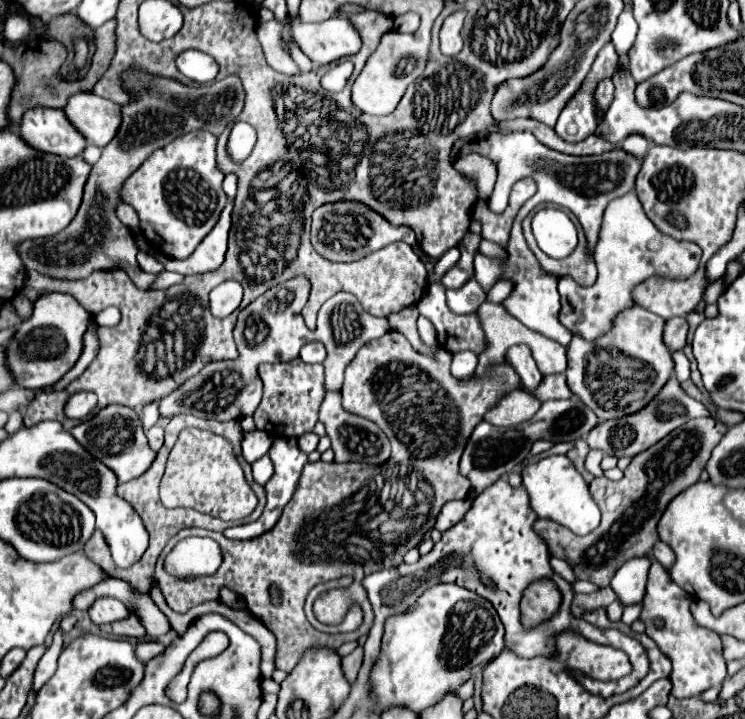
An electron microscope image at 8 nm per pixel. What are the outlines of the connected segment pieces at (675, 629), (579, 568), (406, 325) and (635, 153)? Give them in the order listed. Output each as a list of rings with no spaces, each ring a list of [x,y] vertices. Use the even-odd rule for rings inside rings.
[[[650,555],[650,569],[648,569],[648,581],[646,581],[646,595],[642,599],[642,613],[640,621],[646,625],[644,633],[656,641],[656,645],[672,659],[672,695],[678,699],[684,697],[698,697],[702,691],[722,685],[726,679],[726,661],[722,657],[722,641],[720,635],[700,627],[692,613],[690,613],[692,597],[684,593],[676,583],[670,581],[668,571]],[[654,617],[664,619],[664,629],[654,627]]]
[[[712,417],[692,419],[680,429],[672,431],[668,437],[664,437],[658,445],[652,445],[644,453],[632,457],[632,463],[626,467],[620,481],[596,477],[590,483],[590,493],[602,511],[602,521],[596,531],[580,537],[548,519],[538,519],[532,525],[534,531],[548,543],[548,549],[554,557],[564,559],[574,567],[578,579],[592,581],[600,587],[600,579],[612,579],[612,575],[626,561],[650,553],[652,545],[658,539],[656,525],[666,505],[672,497],[676,497],[680,491],[700,479],[700,473],[712,449],[724,437],[726,429],[728,427],[724,423],[718,423]]]
[[[410,307],[410,309],[402,309],[402,311],[398,311],[398,313],[392,313],[392,315],[388,315],[386,319],[388,319],[388,323],[390,323],[390,329],[392,329],[392,331],[398,331],[398,333],[402,333],[406,339],[410,339],[416,351],[420,351],[420,353],[430,353],[430,355],[432,355],[432,353],[436,351],[436,347],[426,347],[426,345],[420,341],[420,337],[418,337],[418,331],[416,331],[416,319],[418,319],[418,315],[420,315],[420,313],[416,313],[416,307]]]
[[[628,137],[626,141],[622,141],[622,149],[624,149],[628,155],[632,155],[634,159],[636,159],[636,157],[642,159],[642,157],[648,153],[650,147],[652,147],[652,143],[650,143],[650,141],[644,141],[644,137]]]

